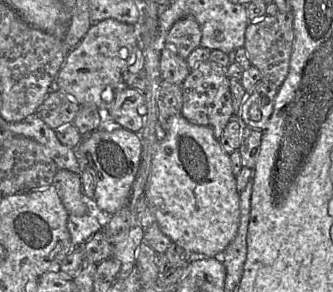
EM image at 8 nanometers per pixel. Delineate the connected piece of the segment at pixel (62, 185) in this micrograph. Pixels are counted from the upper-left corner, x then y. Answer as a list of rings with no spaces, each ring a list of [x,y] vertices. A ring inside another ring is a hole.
[[[58,169],[52,185],[55,186],[62,204],[69,214],[83,216],[88,212],[89,199],[83,193],[79,174]]]

